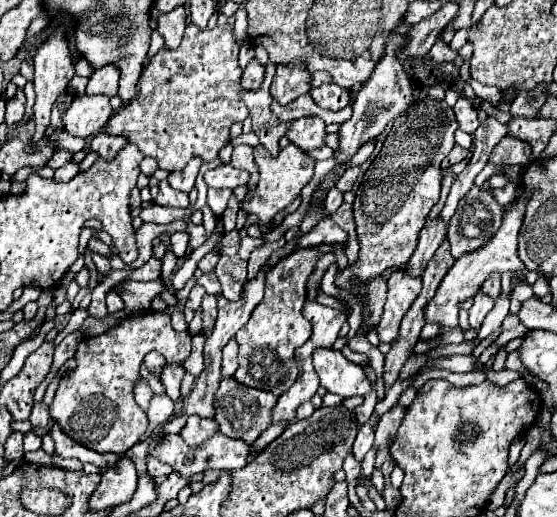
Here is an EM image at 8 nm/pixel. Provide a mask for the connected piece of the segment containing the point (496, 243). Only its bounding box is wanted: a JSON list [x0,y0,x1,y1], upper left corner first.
[424,194,541,328]

